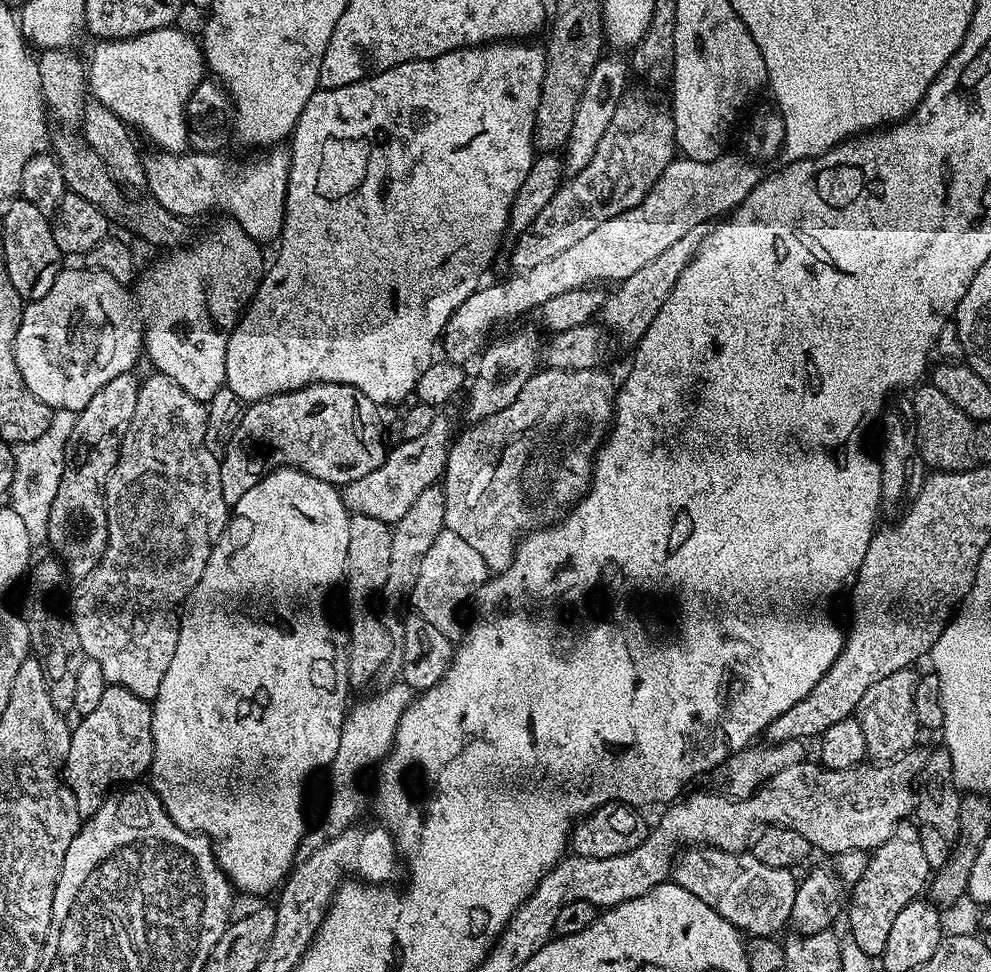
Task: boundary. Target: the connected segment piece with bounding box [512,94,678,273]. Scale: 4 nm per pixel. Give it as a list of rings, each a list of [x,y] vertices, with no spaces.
[[[625,95],[618,110],[614,110],[614,118],[610,122],[606,134],[602,134],[602,142],[598,142],[598,150],[594,154],[590,166],[575,173],[567,181],[566,186],[561,186],[546,206],[546,210],[542,210],[542,214],[538,214],[538,218],[534,218],[534,222],[519,235],[517,240],[520,241],[517,242],[516,250],[512,254],[512,264],[516,267],[517,273],[529,272],[534,270],[534,266],[550,262],[550,258],[562,254],[562,250],[570,250],[570,246],[578,246],[578,242],[582,242],[582,238],[586,238],[586,234],[598,230],[598,226],[602,226],[602,222],[623,212],[629,212],[634,206],[638,206],[642,202],[642,198],[646,198],[646,194],[654,186],[654,182],[658,182],[658,178],[664,173],[666,166],[672,164],[677,155],[676,151],[678,151],[676,121],[673,113],[667,107],[664,109],[659,108],[656,104],[651,104],[644,96],[632,95]]]

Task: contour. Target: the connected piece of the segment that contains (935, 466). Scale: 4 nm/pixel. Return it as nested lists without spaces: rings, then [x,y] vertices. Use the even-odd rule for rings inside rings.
[[[930,382],[921,383],[912,394],[912,416],[916,419],[916,428],[914,424],[914,448],[919,459],[921,456],[929,464],[929,469],[938,472],[968,471],[974,464],[972,454],[974,450],[974,422],[972,419],[966,414],[962,414],[962,410],[958,410],[958,406],[954,406],[954,402],[950,402],[950,398],[946,398],[946,394],[942,394],[942,390],[938,390]]]

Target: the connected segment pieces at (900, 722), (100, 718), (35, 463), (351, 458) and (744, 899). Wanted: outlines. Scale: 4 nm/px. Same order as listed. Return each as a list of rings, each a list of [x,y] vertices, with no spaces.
[[[912,668],[894,670],[894,674],[889,674],[886,678],[874,682],[874,686],[870,686],[866,694],[862,694],[862,702],[856,704],[854,715],[862,726],[862,734],[866,738],[866,750],[873,761],[896,760],[905,752],[913,751],[917,747],[918,721],[914,694],[918,676],[914,673]]]
[[[109,684],[106,694],[102,694],[98,707],[90,710],[90,714],[79,717],[78,723],[72,728],[70,738],[70,754],[64,763],[64,776],[68,789],[74,794],[74,800],[78,802],[78,810],[81,817],[93,816],[102,806],[102,802],[117,786],[136,782],[143,772],[149,771],[154,758],[154,730],[152,729],[151,703],[138,694],[126,690],[117,684]]]
[[[57,411],[42,438],[15,449],[16,474],[10,493],[10,507],[14,514],[18,514],[18,518],[22,518],[22,522],[26,522],[26,530],[33,541],[47,541],[50,508],[54,506],[54,494],[58,494],[58,482],[62,482],[68,439],[74,430],[75,421],[75,412]]]
[[[307,384],[294,392],[279,392],[265,400],[249,403],[244,417],[220,461],[222,498],[229,506],[236,504],[246,490],[277,468],[299,468],[314,478],[333,486],[343,486],[378,470],[386,455],[384,424],[380,421],[381,405],[375,404],[362,390],[345,384]]]
[[[689,846],[677,855],[672,865],[670,880],[671,883],[682,886],[682,890],[690,890],[690,894],[694,894],[694,898],[702,898],[702,902],[706,902],[706,906],[710,906],[715,912],[722,914],[722,918],[726,918],[726,922],[739,928],[741,933],[752,938],[758,936],[772,938],[777,935],[775,932],[783,924],[787,925],[792,919],[792,907],[798,887],[797,877],[794,878],[792,875],[793,873],[789,869],[766,866],[766,862],[758,862],[758,858],[754,858],[751,851],[748,850],[727,852],[707,846]]]

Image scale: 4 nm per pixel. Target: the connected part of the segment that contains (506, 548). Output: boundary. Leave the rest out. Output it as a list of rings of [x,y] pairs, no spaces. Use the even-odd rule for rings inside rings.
[[[561,368],[533,372],[526,386],[522,386],[522,394],[518,394],[518,398],[514,398],[506,410],[498,410],[498,414],[490,414],[490,418],[475,421],[468,426],[472,428],[466,429],[461,436],[459,433],[450,444],[448,464],[442,477],[444,527],[471,545],[488,569],[496,574],[507,570],[522,533],[539,525],[543,512],[554,511],[556,504],[567,505],[587,489],[594,464],[590,456],[584,453],[584,435],[591,424],[607,425],[614,416],[618,388],[615,383],[612,385],[611,378],[604,370]]]

